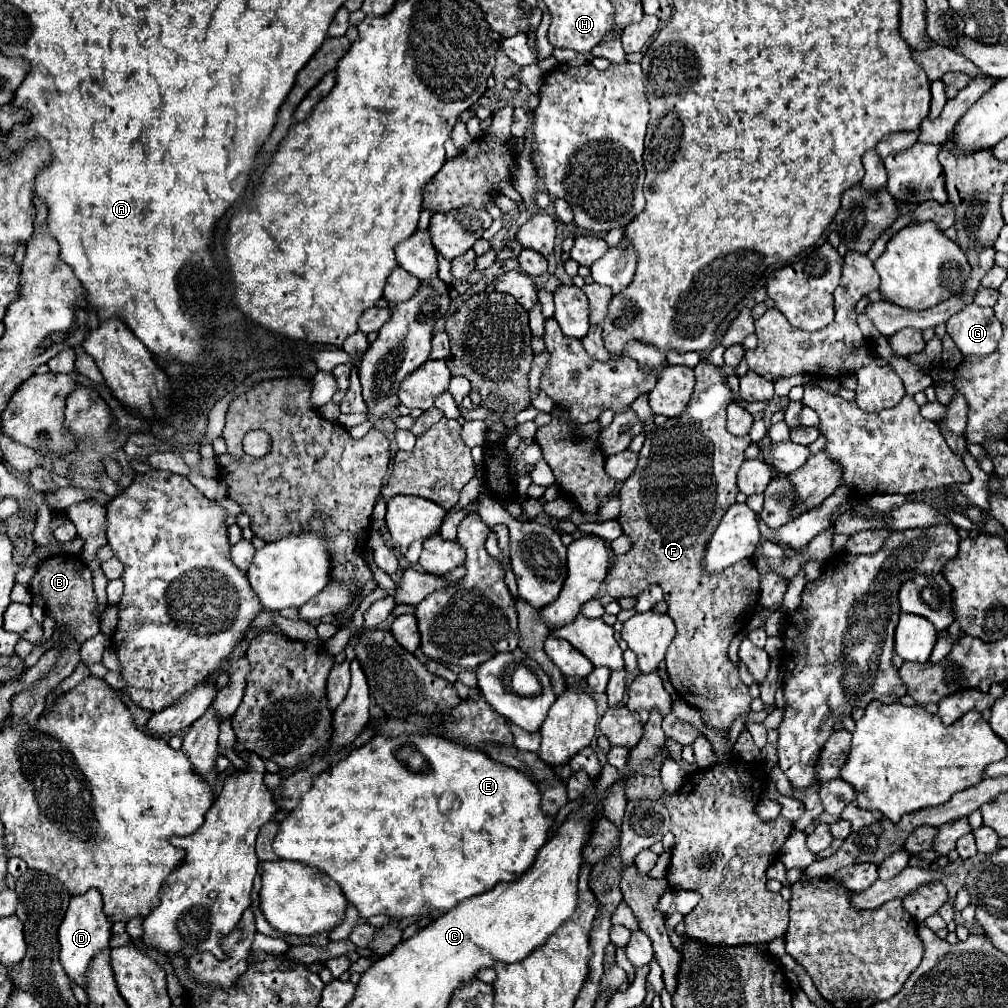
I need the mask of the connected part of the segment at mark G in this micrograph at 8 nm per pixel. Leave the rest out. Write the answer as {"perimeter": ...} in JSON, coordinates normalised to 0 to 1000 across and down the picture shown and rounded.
{"perimeter":[[[962,302],[958,308],[946,312],[938,319],[938,325],[954,351],[984,351],[994,335],[994,323],[986,313],[986,308],[968,302]]]}

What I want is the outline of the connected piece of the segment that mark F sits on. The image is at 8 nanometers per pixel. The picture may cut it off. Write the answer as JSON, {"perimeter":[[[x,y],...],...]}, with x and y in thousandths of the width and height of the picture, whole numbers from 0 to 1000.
{"perimeter":[[[696,357],[696,359],[688,365],[688,369],[690,369],[690,383],[688,383],[688,389],[687,389],[687,395],[685,395],[681,407],[679,407],[675,413],[665,415],[661,421],[653,423],[647,431],[641,433],[641,438],[639,438],[639,442],[637,442],[637,446],[635,446],[635,456],[633,456],[633,462],[631,462],[629,470],[627,470],[623,476],[619,476],[619,480],[617,480],[617,486],[615,486],[615,490],[613,490],[613,494],[615,494],[615,512],[613,512],[613,518],[615,518],[619,530],[627,536],[627,544],[625,544],[621,550],[609,554],[609,558],[607,558],[605,565],[603,565],[601,585],[603,585],[603,589],[605,589],[607,593],[619,593],[619,591],[633,591],[633,589],[635,589],[641,581],[645,581],[645,579],[657,581],[657,585],[659,585],[659,597],[663,599],[663,607],[661,607],[661,609],[663,609],[663,611],[669,615],[669,619],[671,619],[671,631],[669,631],[669,635],[667,635],[667,639],[665,639],[665,643],[663,643],[663,647],[661,647],[661,665],[663,665],[665,677],[667,677],[667,681],[671,683],[671,687],[675,688],[675,692],[677,692],[681,698],[685,698],[687,702],[692,702],[692,704],[696,704],[696,706],[702,708],[702,712],[700,712],[700,716],[698,716],[702,722],[718,726],[718,724],[724,724],[726,716],[728,716],[734,708],[744,706],[744,696],[746,696],[746,692],[744,692],[744,688],[742,688],[742,681],[740,681],[740,679],[734,675],[734,671],[732,671],[732,661],[726,659],[724,653],[722,653],[722,639],[724,639],[724,635],[726,635],[728,629],[732,629],[732,627],[738,625],[738,601],[740,601],[740,619],[744,617],[744,613],[746,613],[748,607],[750,607],[754,571],[752,571],[752,565],[750,565],[750,562],[748,562],[746,556],[736,556],[736,558],[732,558],[732,562],[720,563],[718,569],[712,569],[712,573],[704,573],[704,571],[696,565],[694,554],[696,554],[696,548],[698,548],[698,544],[700,544],[700,538],[704,536],[706,528],[708,528],[710,522],[714,520],[716,512],[718,512],[720,506],[730,498],[730,490],[732,490],[730,472],[732,472],[732,464],[734,464],[736,458],[740,456],[740,454],[738,454],[738,446],[742,444],[744,435],[742,435],[742,433],[732,435],[732,433],[726,433],[726,431],[720,427],[720,403],[728,397],[728,391],[726,391],[726,387],[724,387],[722,381],[720,381],[720,369],[718,369],[716,365],[710,365],[710,363],[702,361],[700,357]]]}

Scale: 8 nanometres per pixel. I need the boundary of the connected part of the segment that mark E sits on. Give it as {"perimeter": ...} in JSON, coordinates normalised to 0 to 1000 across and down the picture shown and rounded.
{"perimeter":[[[375,728],[361,740],[347,744],[343,752],[339,752],[337,756],[333,756],[331,760],[327,760],[325,764],[321,764],[312,772],[310,782],[300,790],[292,806],[288,806],[276,817],[276,827],[272,831],[270,841],[274,849],[280,853],[294,853],[323,865],[331,875],[337,877],[343,893],[349,899],[353,899],[359,911],[367,911],[371,907],[381,907],[387,911],[407,911],[407,909],[425,909],[431,903],[444,905],[458,893],[488,883],[490,877],[494,875],[510,875],[512,871],[516,871],[530,857],[530,851],[534,843],[540,839],[548,815],[550,812],[540,810],[536,804],[536,788],[530,776],[524,770],[518,770],[518,766],[490,756],[480,746],[462,740],[452,740],[452,736],[446,736],[431,728],[397,728],[389,732]]]}

